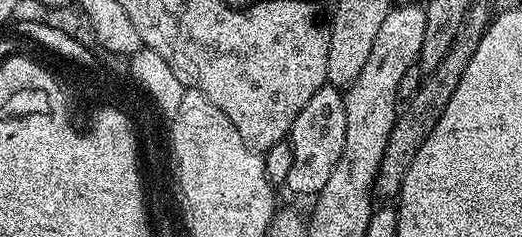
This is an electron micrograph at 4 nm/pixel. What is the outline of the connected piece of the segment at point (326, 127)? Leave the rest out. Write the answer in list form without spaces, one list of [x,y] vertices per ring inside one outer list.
[[[329,84],[321,86],[316,96],[304,104],[290,129],[288,141],[292,150],[292,168],[284,183],[285,189],[290,189],[294,194],[318,195],[324,184],[328,184],[328,176],[332,176],[332,168],[336,168],[340,152],[344,152],[344,131],[343,91]]]

